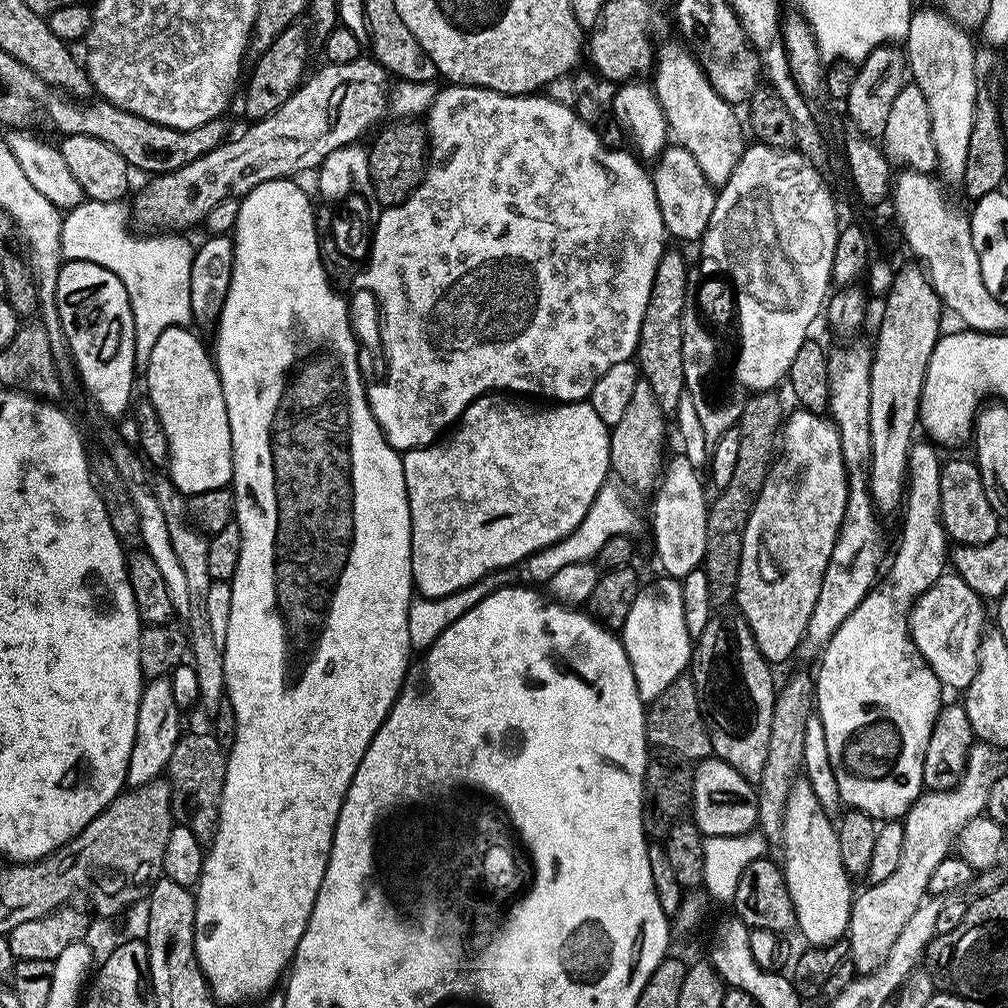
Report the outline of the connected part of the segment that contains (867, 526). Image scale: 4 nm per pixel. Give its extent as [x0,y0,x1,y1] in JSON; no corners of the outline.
[806,491,880,657]

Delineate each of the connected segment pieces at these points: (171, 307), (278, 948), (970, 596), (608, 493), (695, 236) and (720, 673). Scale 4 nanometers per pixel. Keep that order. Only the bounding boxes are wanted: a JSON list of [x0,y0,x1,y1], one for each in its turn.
[[61,201,195,352],[195,179,414,1005],[910,574,985,690],[526,482,636,586],[653,146,717,243],[690,607,778,786]]

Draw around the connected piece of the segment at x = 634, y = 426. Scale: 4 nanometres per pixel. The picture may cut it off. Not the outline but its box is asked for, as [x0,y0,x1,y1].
[609,382,670,492]

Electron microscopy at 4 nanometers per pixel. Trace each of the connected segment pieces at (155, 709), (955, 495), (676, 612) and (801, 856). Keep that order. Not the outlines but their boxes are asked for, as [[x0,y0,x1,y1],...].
[[128,679,182,789],[940,460,1002,548],[621,576,694,704],[782,834,854,948]]

